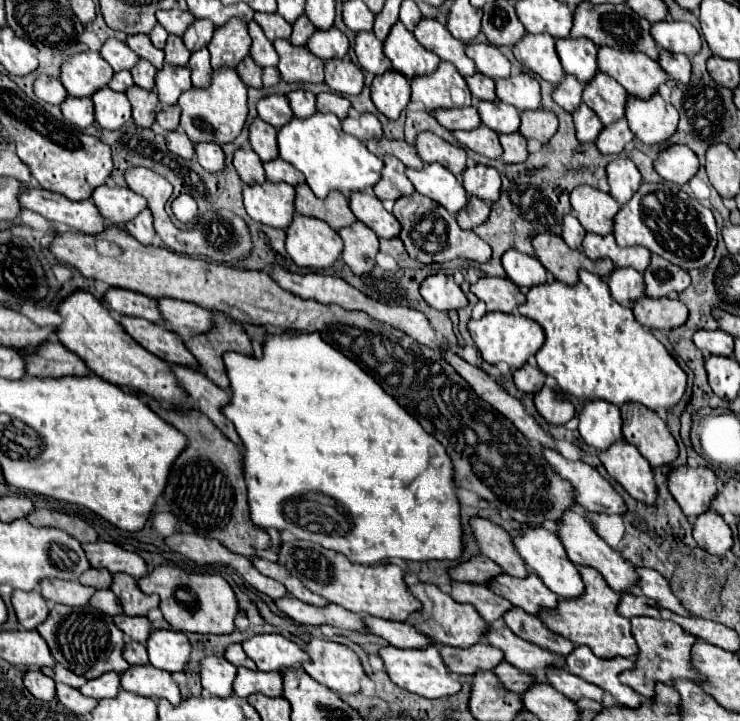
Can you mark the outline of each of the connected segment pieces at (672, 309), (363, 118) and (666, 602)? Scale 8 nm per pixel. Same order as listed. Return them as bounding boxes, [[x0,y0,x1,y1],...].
[[632,296,688,330],[342,112,382,142],[636,568,692,616]]

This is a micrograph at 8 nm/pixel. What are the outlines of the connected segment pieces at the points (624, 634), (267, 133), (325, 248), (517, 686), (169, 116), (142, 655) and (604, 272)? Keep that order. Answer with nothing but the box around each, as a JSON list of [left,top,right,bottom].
[[540,566,638,658],[248,118,278,162],[286,214,342,268],[494,662,536,694],[156,106,180,132],[124,642,148,664],[532,234,614,284]]

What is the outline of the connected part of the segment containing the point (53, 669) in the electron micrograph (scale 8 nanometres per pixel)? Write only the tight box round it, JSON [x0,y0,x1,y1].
[42,664,86,688]

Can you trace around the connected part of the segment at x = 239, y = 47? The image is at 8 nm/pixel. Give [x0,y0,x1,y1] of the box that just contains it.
[206,18,250,68]

